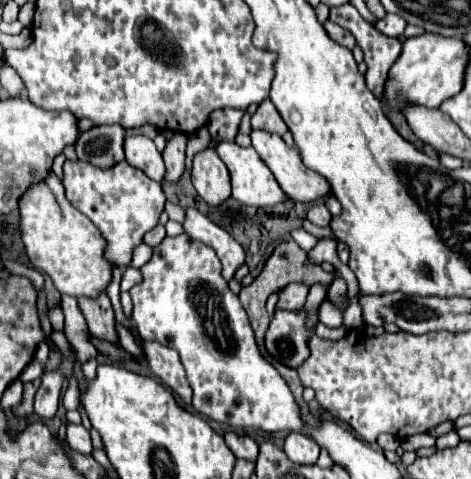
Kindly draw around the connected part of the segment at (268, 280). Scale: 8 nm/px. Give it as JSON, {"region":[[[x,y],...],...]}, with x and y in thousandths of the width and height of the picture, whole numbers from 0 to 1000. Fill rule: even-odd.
{"region":[[[607,501],[607,505],[586,509],[582,526],[577,526],[577,530],[569,534],[569,543],[561,547],[556,568],[539,580],[539,589],[535,589],[531,597],[522,597],[522,601],[510,605],[510,630],[514,630],[514,639],[518,639],[518,647],[522,647],[527,664],[531,664],[535,689],[539,689],[539,697],[544,697],[548,727],[552,727],[552,735],[561,739],[561,747],[569,743],[569,731],[561,727],[561,697],[565,697],[565,685],[569,685],[569,676],[573,676],[573,660],[565,656],[565,643],[561,643],[569,618],[573,618],[577,610],[586,610],[586,605],[611,597],[616,589],[641,589],[641,593],[662,597],[662,593],[671,593],[671,589],[705,593],[705,585],[709,585],[709,572],[688,568],[688,564],[679,559],[679,551],[667,551],[667,547],[658,543],[654,526],[645,526],[624,501]]]}

